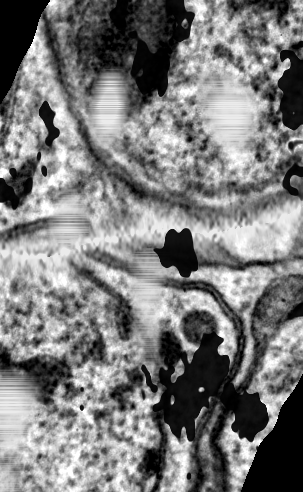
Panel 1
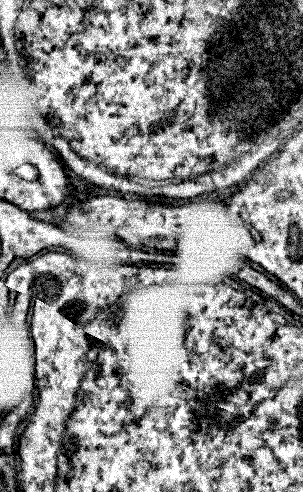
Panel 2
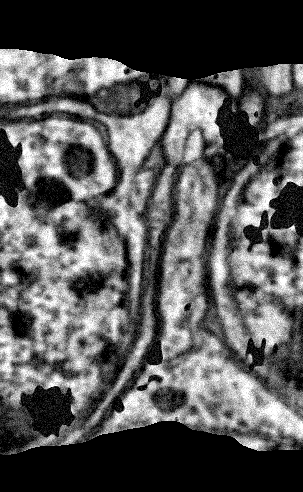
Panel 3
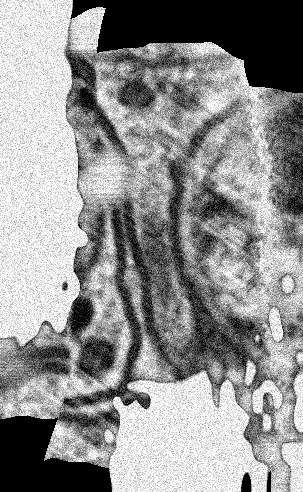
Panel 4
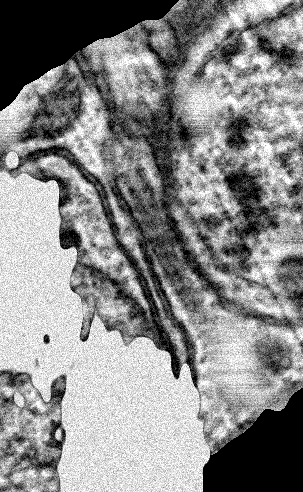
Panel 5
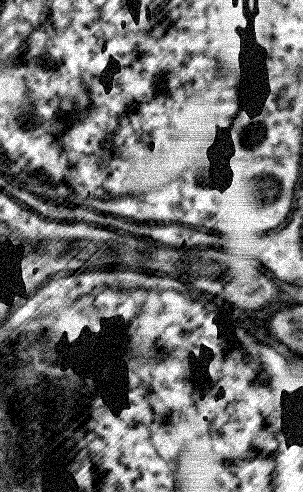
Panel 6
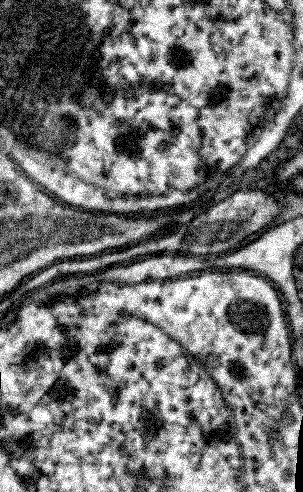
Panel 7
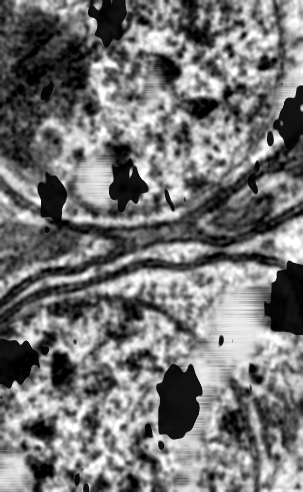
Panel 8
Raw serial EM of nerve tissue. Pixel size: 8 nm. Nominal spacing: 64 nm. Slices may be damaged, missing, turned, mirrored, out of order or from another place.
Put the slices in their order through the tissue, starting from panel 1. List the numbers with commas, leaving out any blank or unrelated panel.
1, 2, 3, 4, 5, 6, 7, 8

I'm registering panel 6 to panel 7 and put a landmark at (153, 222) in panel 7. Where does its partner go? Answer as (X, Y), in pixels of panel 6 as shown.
(141, 257)

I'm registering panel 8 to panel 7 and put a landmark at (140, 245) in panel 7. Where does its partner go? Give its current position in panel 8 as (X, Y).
(127, 258)

